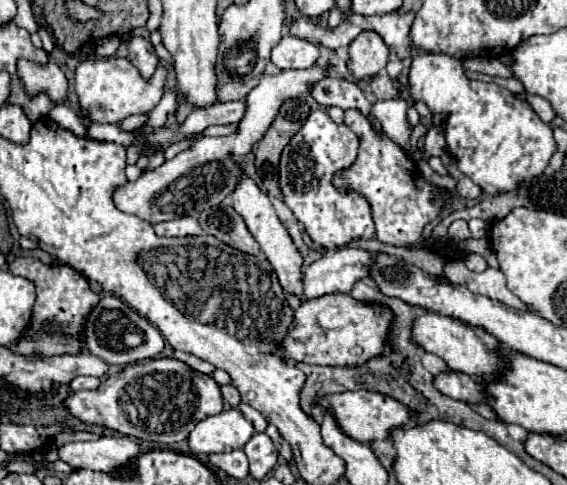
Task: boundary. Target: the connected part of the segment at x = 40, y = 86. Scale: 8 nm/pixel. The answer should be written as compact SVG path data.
M18 59L16 69L18 69L16 71L18 79L22 81L22 87L28 97L36 97L44 93L48 95L52 105L68 103L68 79L54 61L42 65L36 61Z

